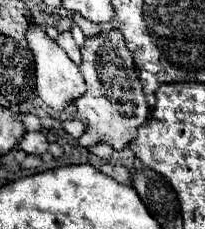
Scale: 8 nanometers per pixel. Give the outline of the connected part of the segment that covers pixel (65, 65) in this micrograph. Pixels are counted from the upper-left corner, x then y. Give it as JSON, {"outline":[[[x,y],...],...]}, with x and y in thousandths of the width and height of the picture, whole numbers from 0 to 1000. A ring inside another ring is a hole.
{"outline":[[[151,92],[132,118],[132,188],[141,214],[171,249],[171,397],[210,432],[220,459],[239,459],[259,485],[298,485],[327,450],[376,432],[385,415],[415,406],[415,354],[385,319],[385,293],[337,258],[337,240],[259,179],[229,144],[220,118],[180,92]]]}

